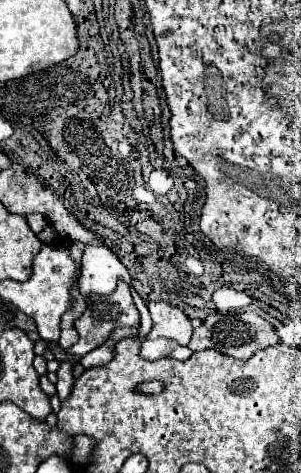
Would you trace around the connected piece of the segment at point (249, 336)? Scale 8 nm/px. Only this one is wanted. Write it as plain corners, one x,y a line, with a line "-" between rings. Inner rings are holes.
245,311
245,313
213,313
209,315
201,327
193,331
193,337
189,341
191,351
203,351
203,349
217,349
225,355
231,355
235,359
249,359
261,349
267,349
271,345
277,345
281,339
275,333
275,327
269,321
263,321
257,313

